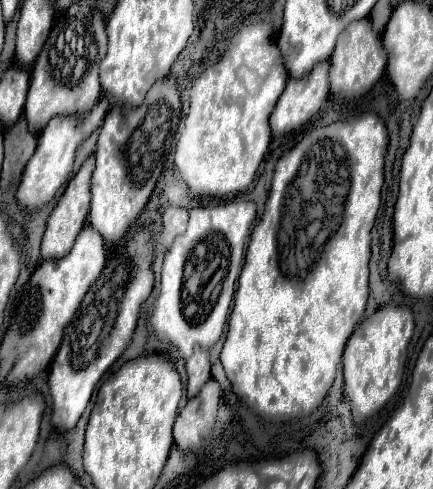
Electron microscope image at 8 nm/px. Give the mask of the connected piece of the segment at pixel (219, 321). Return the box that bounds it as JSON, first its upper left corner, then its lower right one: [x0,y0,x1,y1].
[150,200,256,358]

